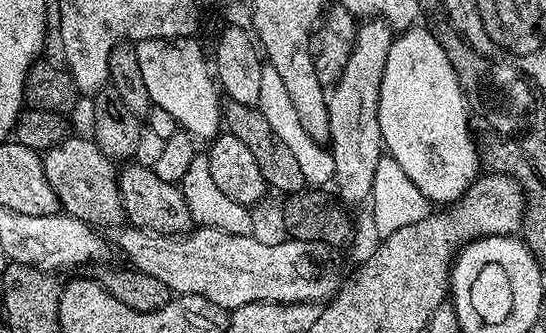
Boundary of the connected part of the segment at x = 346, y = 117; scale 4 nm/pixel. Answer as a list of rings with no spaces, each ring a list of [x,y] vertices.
[[[373,16],[368,20],[362,21],[357,27],[357,35],[355,36],[353,47],[351,48],[351,56],[347,59],[347,68],[343,68],[339,80],[333,83],[331,93],[327,98],[329,103],[329,141],[327,143],[327,149],[331,159],[331,178],[334,183],[337,181],[338,191],[336,190],[336,193],[339,195],[340,201],[349,208],[354,208],[353,206],[359,205],[364,198],[366,201],[366,199],[372,195],[373,181],[375,180],[375,168],[379,168],[379,160],[383,156],[383,143],[381,140],[381,133],[379,132],[379,88],[383,84],[383,68],[387,64],[387,52],[391,52],[391,44],[393,43],[394,37],[395,32],[385,19]]]

